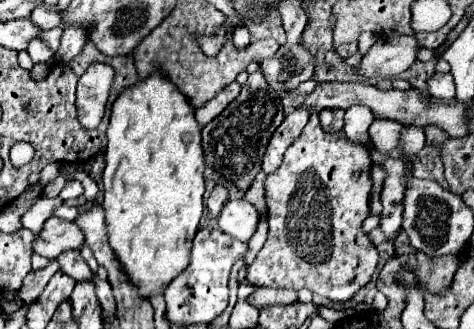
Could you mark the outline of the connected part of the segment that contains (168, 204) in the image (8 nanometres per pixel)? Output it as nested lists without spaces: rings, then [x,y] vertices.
[[[152,72],[152,76],[142,82],[128,86],[112,104],[110,126],[106,130],[108,148],[102,180],[108,238],[116,258],[122,262],[130,280],[138,286],[142,298],[164,292],[164,286],[188,266],[192,240],[202,218],[204,152],[200,142],[200,124],[194,112],[196,110],[188,104],[188,98],[164,76],[164,72]]]

